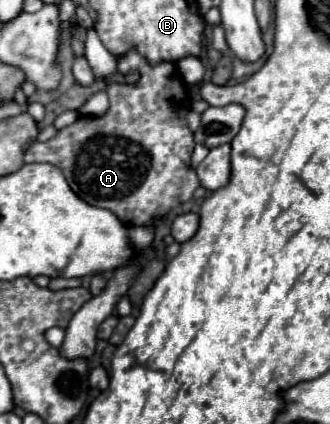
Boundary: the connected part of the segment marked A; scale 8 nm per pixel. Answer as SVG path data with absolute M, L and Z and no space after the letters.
M129 50L119 58L117 70L121 74L137 70L141 74L139 84L107 84L111 106L103 116L81 116L71 126L59 130L51 140L33 142L25 152L25 162L49 162L57 166L65 174L71 190L87 204L111 210L123 224L141 226L153 218L163 220L171 208L181 204L181 200L191 200L195 188L199 186L199 178L189 166L195 148L193 134L187 126L191 98L187 86L175 72L175 64L171 62L151 66L137 50Z

